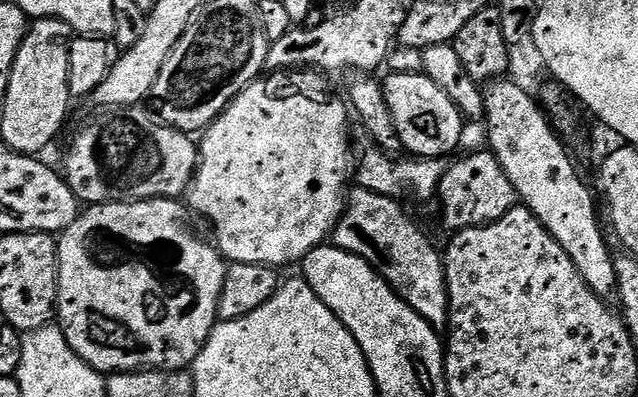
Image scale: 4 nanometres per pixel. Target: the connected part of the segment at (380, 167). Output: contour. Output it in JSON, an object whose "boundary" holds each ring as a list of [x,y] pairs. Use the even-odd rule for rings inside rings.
{"boundary":[[[362,128],[357,129],[357,134],[355,131],[350,154],[355,165],[356,162],[360,165],[359,189],[378,192],[382,196],[397,200],[403,199],[403,194],[409,194],[420,202],[426,201],[427,198],[435,199],[442,184],[442,176],[446,176],[450,165],[448,158],[417,158],[415,156],[395,158],[385,152]]]}

